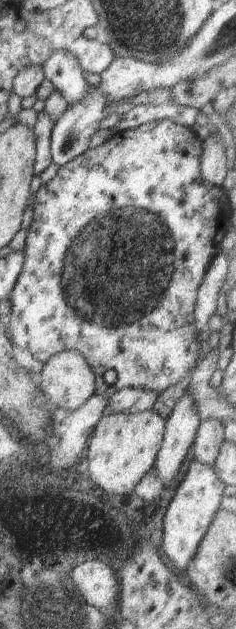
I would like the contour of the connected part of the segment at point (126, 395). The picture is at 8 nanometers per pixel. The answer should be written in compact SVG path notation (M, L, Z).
M139 387L120 389L107 400L109 405L104 415L152 411L158 395L156 391L140 389Z

